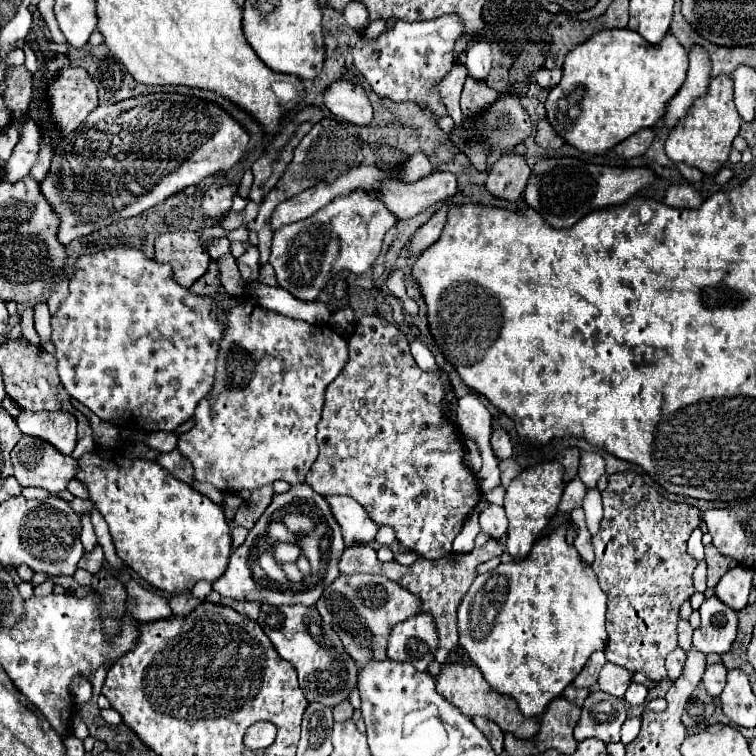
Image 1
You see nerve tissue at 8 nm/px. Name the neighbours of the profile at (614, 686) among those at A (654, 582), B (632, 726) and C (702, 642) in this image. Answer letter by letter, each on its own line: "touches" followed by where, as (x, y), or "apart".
A: touches (620, 666)
B: apart
C: apart

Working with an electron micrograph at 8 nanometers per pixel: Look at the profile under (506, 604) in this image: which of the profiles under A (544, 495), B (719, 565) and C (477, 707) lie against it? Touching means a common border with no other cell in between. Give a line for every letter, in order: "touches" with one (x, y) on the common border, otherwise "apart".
A: touches (529, 551)
B: apart
C: touches (502, 692)

